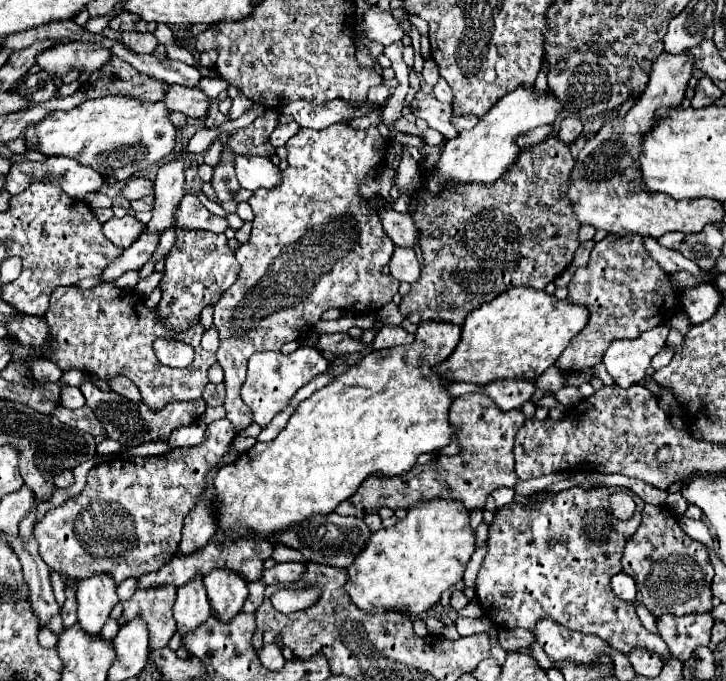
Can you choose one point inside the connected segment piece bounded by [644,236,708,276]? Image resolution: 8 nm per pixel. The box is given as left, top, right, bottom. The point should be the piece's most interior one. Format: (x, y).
(670, 261)

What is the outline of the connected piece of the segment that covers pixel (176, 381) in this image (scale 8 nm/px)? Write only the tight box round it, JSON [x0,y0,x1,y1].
[14,284,216,410]

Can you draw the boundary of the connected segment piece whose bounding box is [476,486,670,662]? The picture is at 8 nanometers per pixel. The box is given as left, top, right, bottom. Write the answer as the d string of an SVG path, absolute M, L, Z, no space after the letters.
M578 486L570 490L562 490L554 496L544 498L538 504L532 506L520 506L520 504L508 504L496 512L496 518L490 524L490 538L488 538L488 554L480 566L478 578L476 578L476 594L482 604L484 616L496 626L496 628L526 628L534 630L536 620L540 618L554 618L562 626L570 630L578 630L584 634L594 634L608 642L614 650L622 652L624 656L630 656L632 650L648 650L660 656L662 662L670 660L670 650L666 642L662 642L660 636L654 632L648 632L642 622L638 620L634 606L630 602L622 602L616 598L616 594L610 588L610 578L620 568L620 558L626 540L638 530L640 526L640 512L644 508L644 500L634 494L632 490L626 490L626 494L632 496L636 502L636 512L632 520L618 520L610 516L610 494L618 492L618 488L608 486L598 490L598 494L586 494L586 490L578 490Z

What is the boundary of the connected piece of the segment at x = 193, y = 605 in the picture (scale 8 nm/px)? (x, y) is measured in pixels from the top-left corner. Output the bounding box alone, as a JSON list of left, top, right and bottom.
[174,574,210,634]

